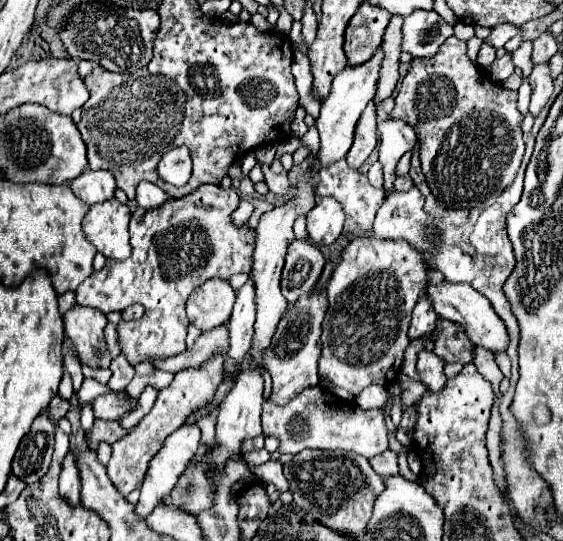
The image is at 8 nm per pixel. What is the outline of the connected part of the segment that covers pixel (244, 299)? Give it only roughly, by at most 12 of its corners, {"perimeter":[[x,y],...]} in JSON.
{"perimeter":[[252,278],[236,294],[228,322],[230,352],[224,372],[240,374],[252,346],[256,288]]}

